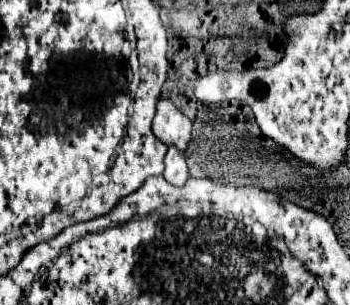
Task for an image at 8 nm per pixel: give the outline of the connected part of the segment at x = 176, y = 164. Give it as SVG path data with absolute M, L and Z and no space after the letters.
M169 147L167 155L165 155L165 171L163 171L163 177L171 185L175 185L175 187L183 187L185 181L189 179L185 155L181 151L177 151L177 147Z

